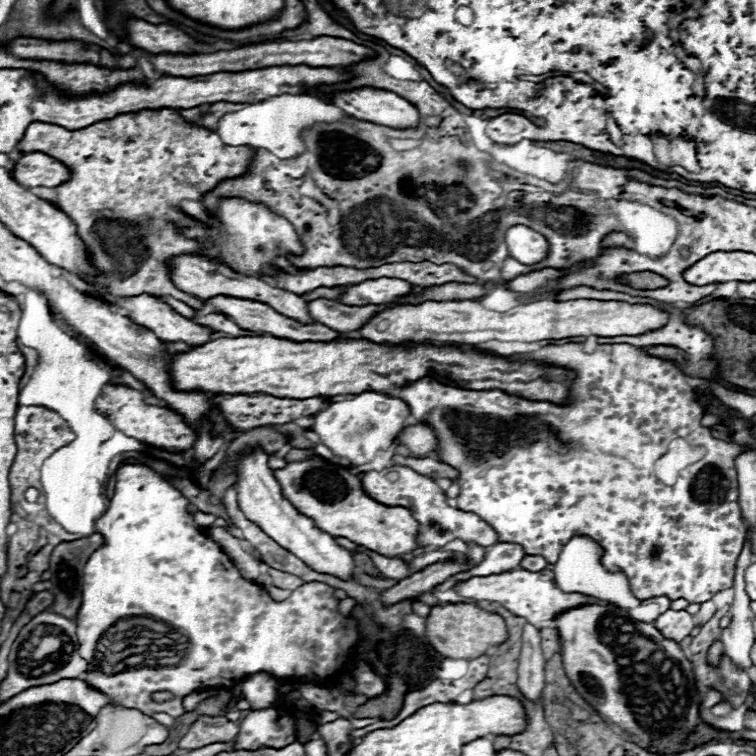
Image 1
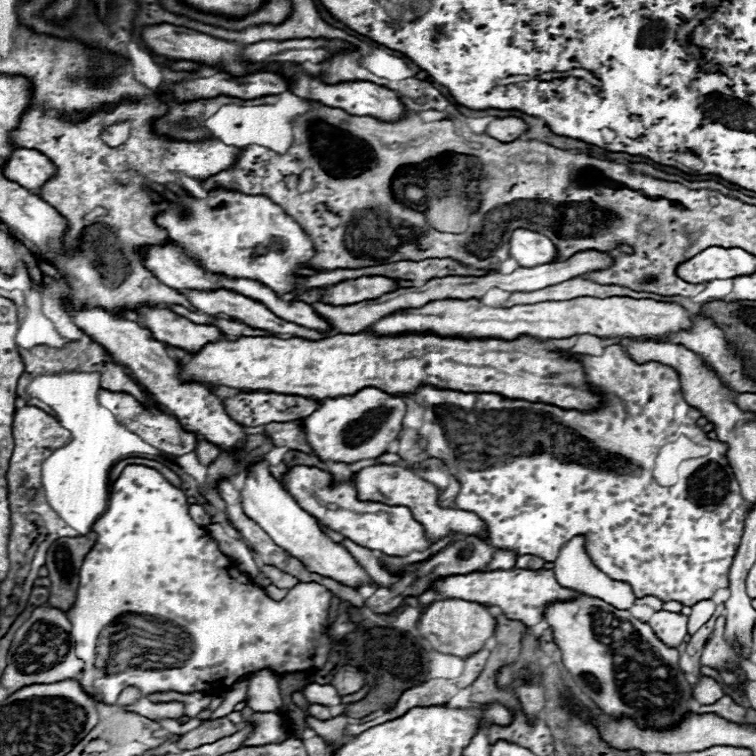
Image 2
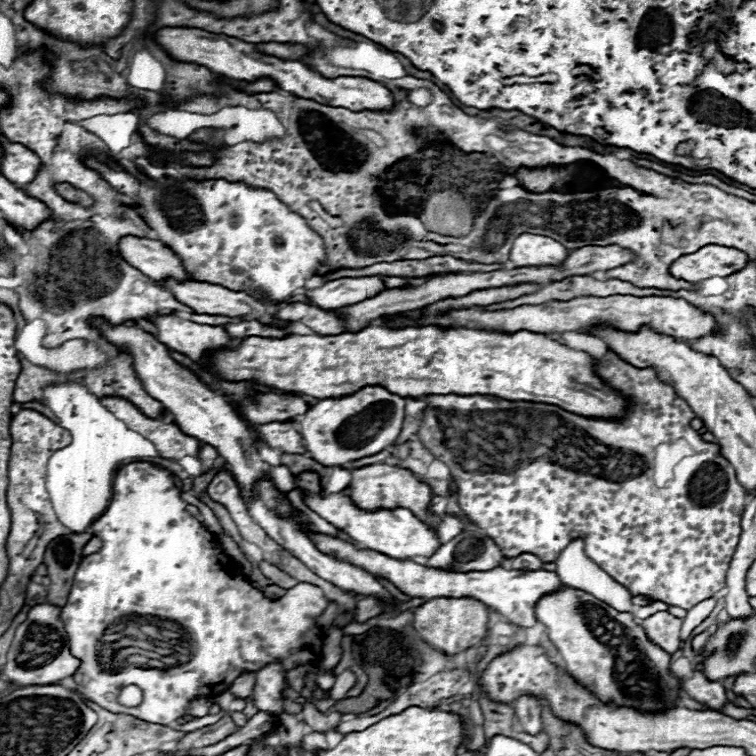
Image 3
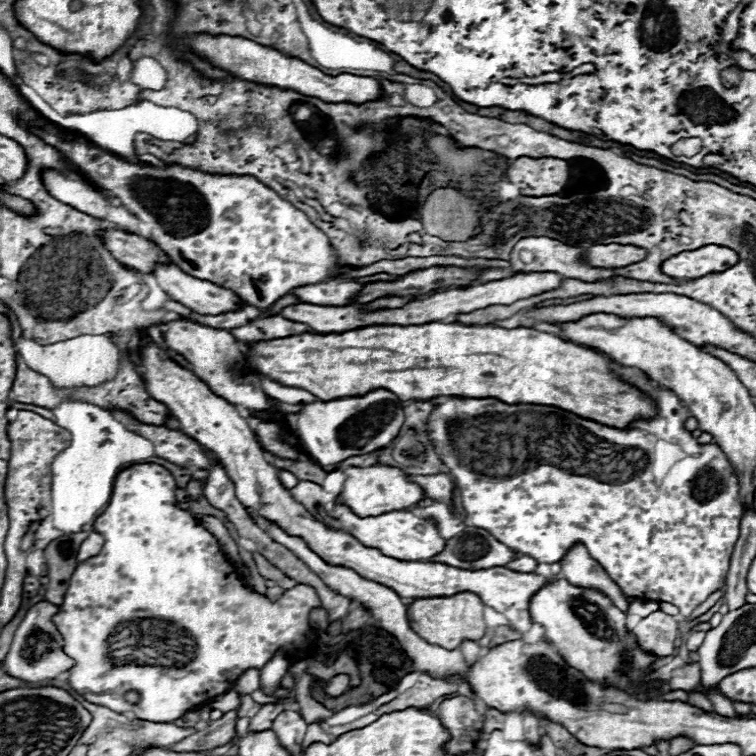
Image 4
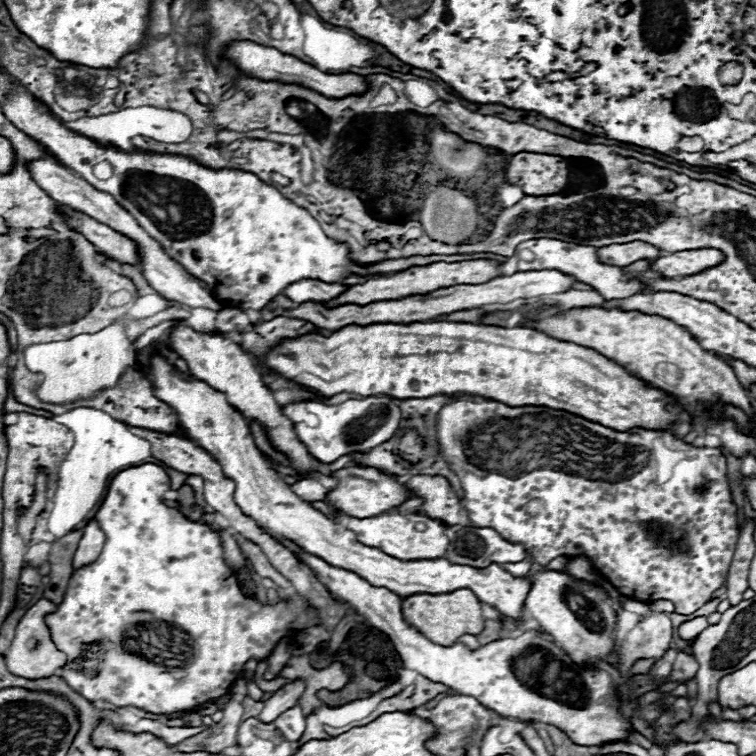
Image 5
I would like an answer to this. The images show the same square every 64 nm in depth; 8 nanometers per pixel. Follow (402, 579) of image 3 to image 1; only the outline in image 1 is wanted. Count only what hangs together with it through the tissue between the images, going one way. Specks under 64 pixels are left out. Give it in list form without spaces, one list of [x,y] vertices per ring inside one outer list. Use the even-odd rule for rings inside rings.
[[[510,570],[502,574],[490,574],[490,576],[476,576],[456,586],[456,592],[466,600],[488,600],[498,602],[506,610],[510,610],[516,616],[526,618],[526,622],[540,626],[542,622],[556,620],[558,614],[578,608],[582,604],[596,604],[600,600],[584,594],[568,594],[562,592],[554,580],[552,570],[540,570],[540,572],[528,572],[528,570]]]

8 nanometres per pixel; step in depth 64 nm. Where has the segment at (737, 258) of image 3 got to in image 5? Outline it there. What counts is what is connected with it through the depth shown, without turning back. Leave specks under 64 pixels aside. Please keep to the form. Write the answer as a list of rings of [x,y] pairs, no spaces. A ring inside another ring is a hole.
[[[700,248],[700,250],[684,250],[658,258],[652,268],[668,278],[692,276],[706,268],[718,266],[724,260],[724,252],[716,248]]]

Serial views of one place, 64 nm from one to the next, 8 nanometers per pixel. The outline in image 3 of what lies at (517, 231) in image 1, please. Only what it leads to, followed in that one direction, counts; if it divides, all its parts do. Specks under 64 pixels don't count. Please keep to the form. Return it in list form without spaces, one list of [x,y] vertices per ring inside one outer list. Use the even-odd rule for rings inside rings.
[[[520,234],[516,236],[512,250],[510,250],[510,260],[514,266],[524,268],[524,266],[558,266],[568,258],[568,250],[558,244],[556,240],[540,234]]]

